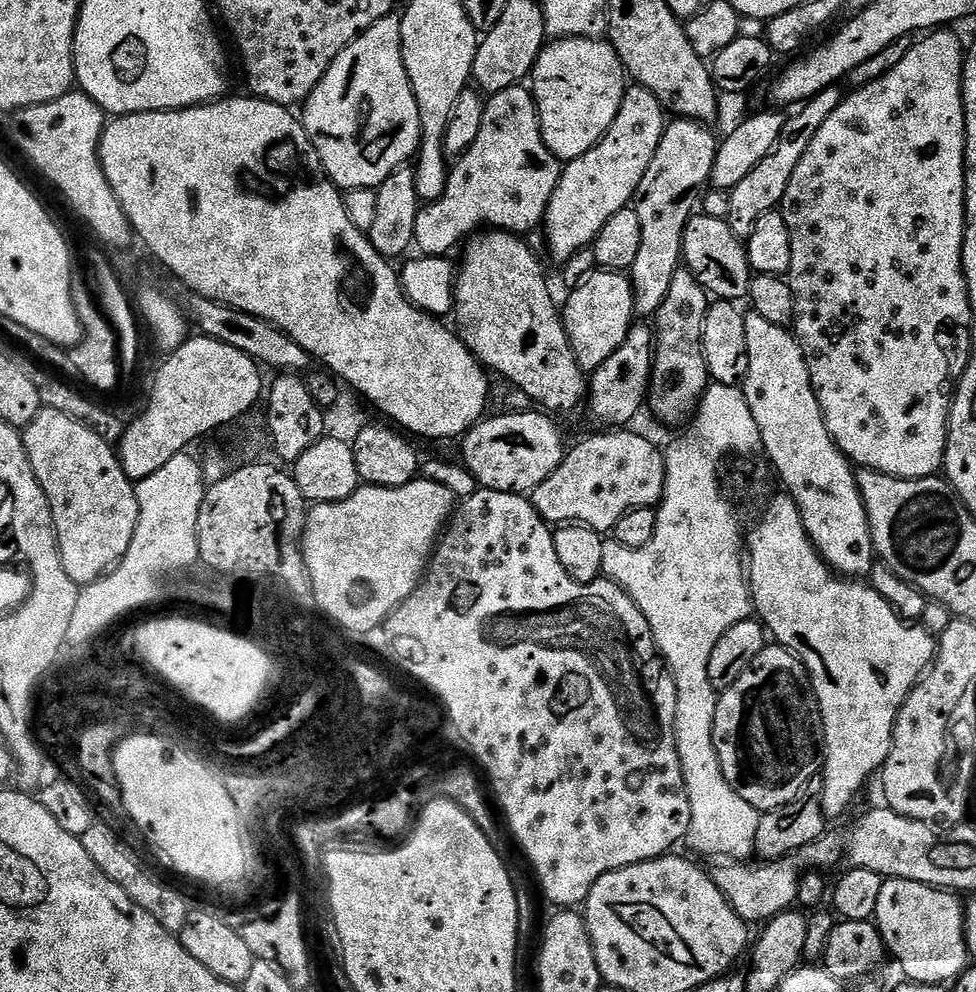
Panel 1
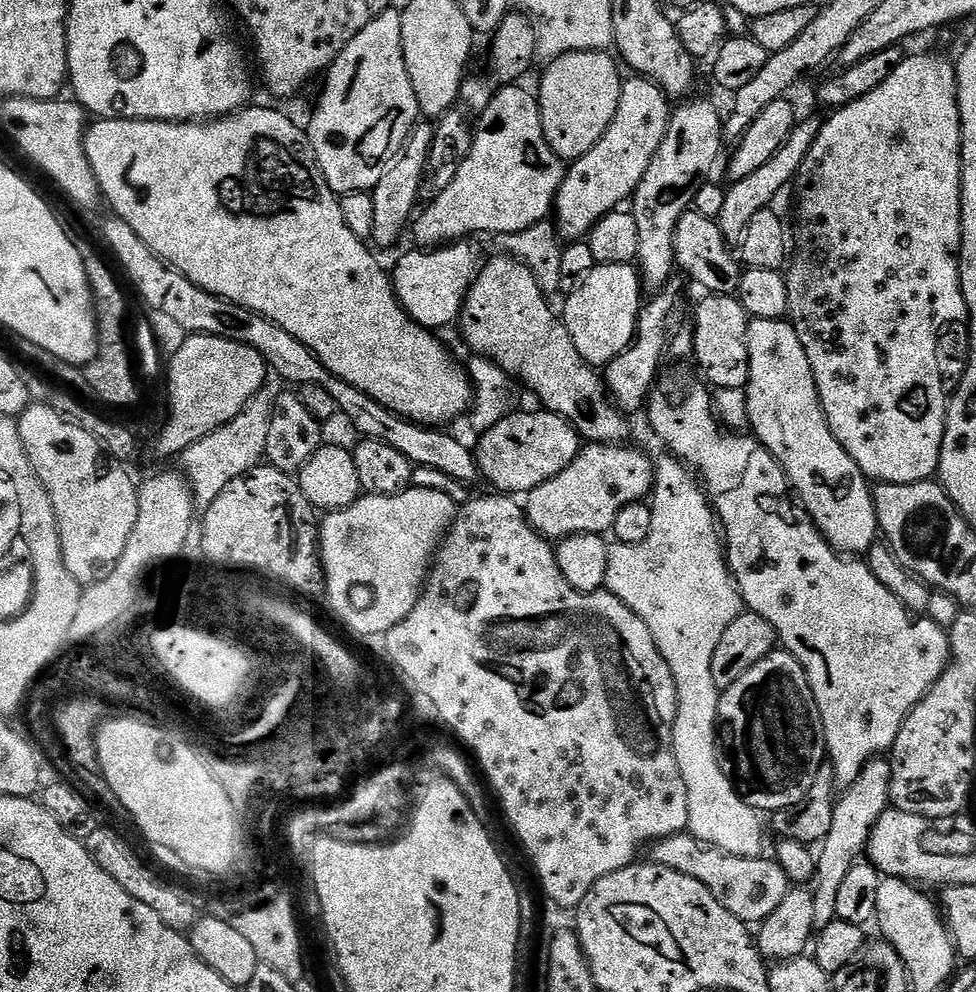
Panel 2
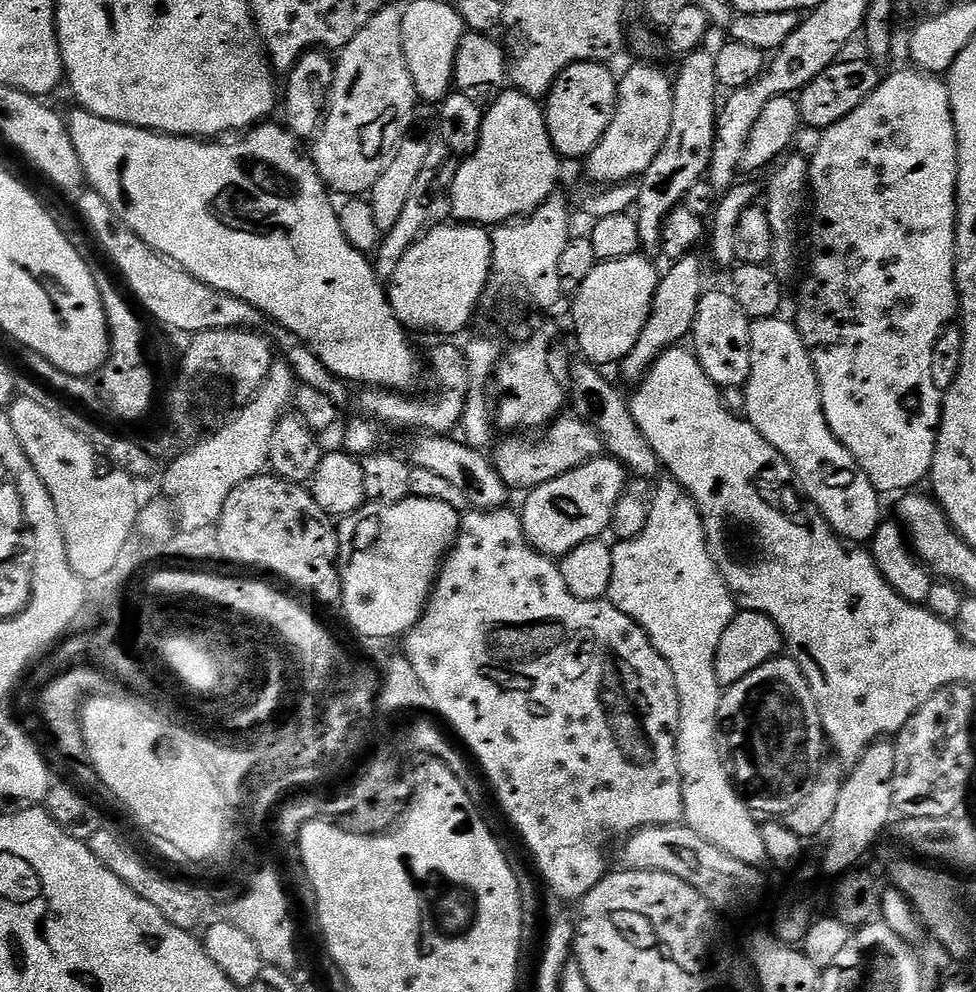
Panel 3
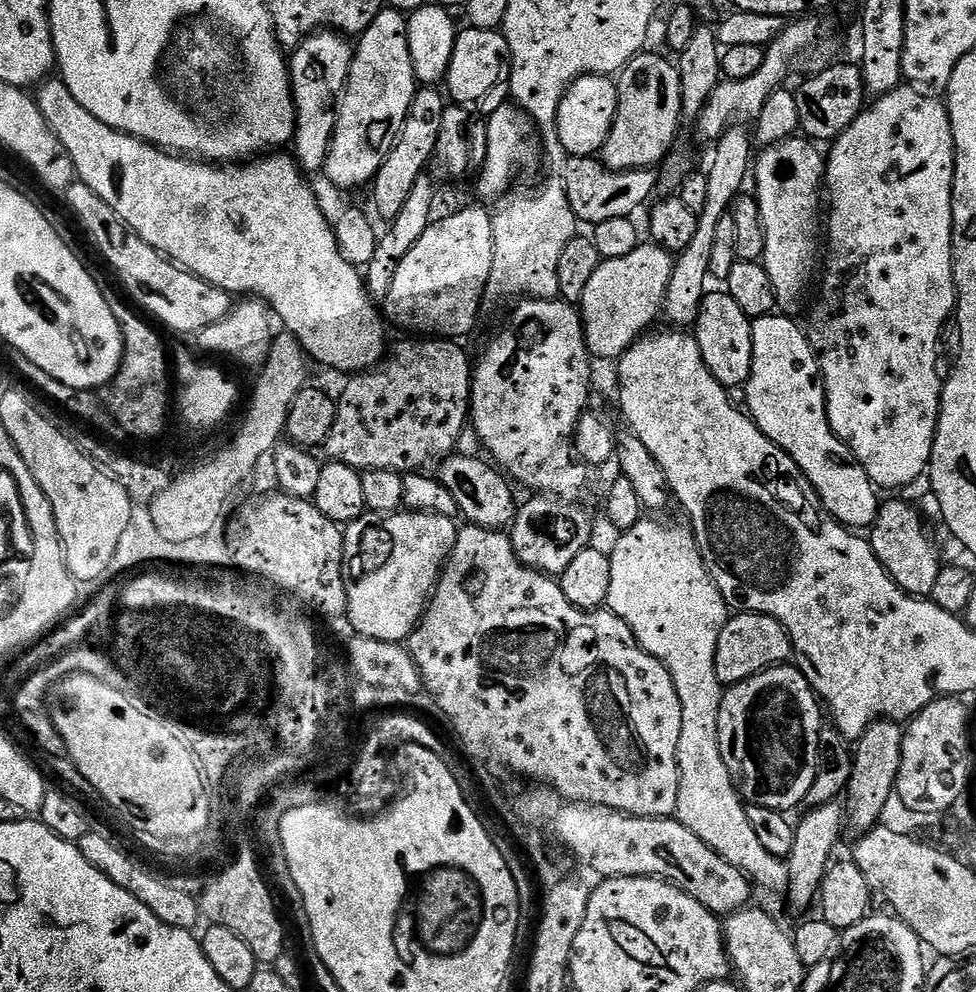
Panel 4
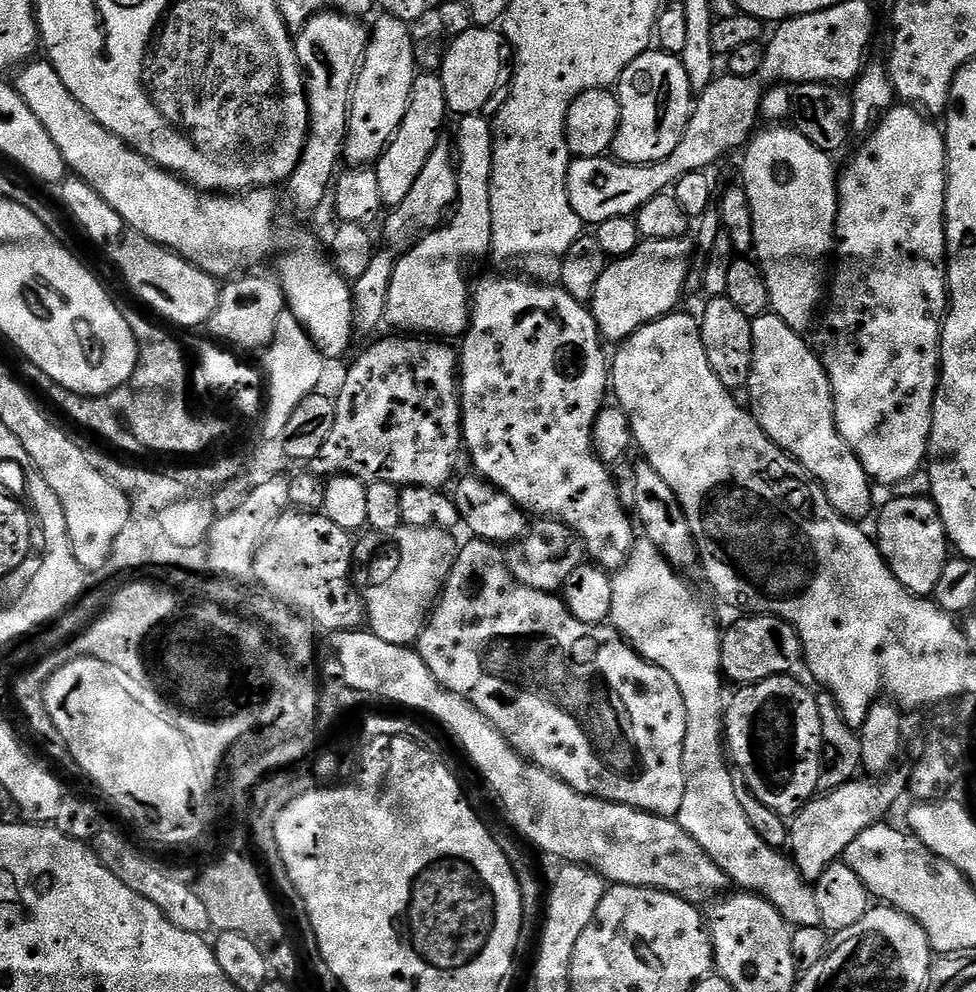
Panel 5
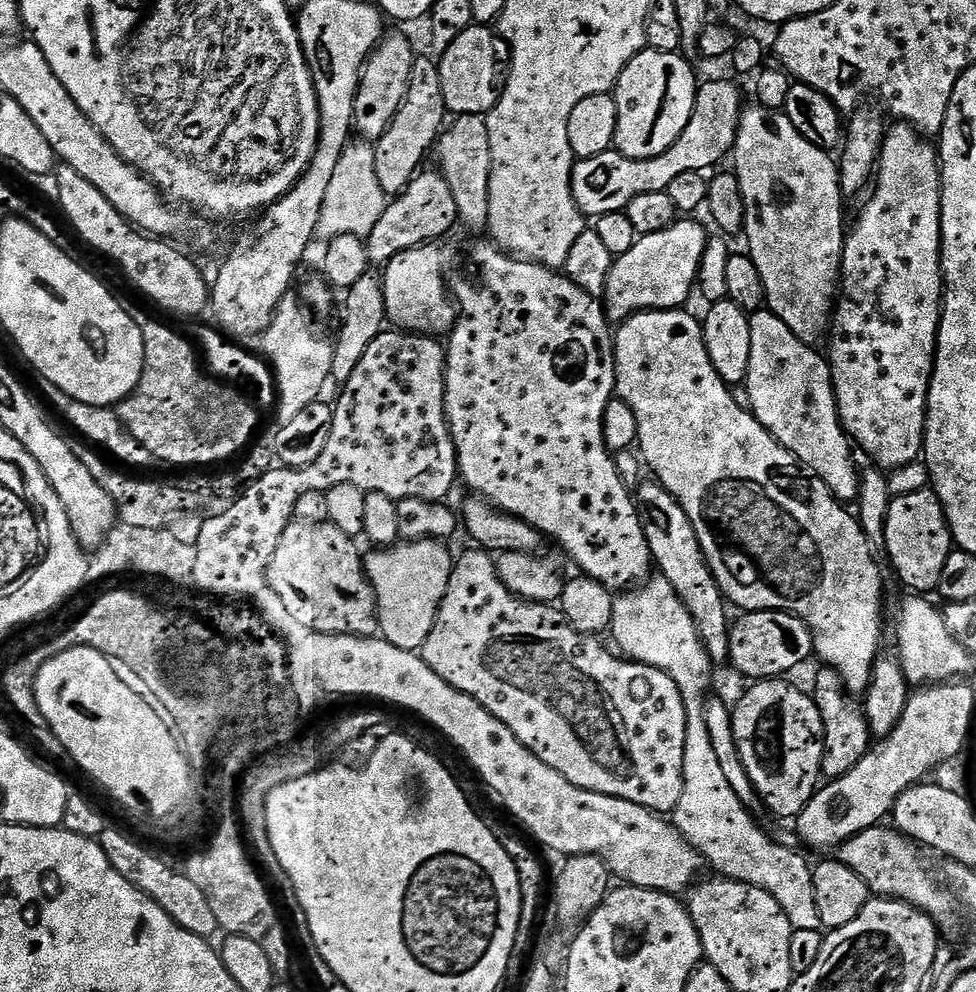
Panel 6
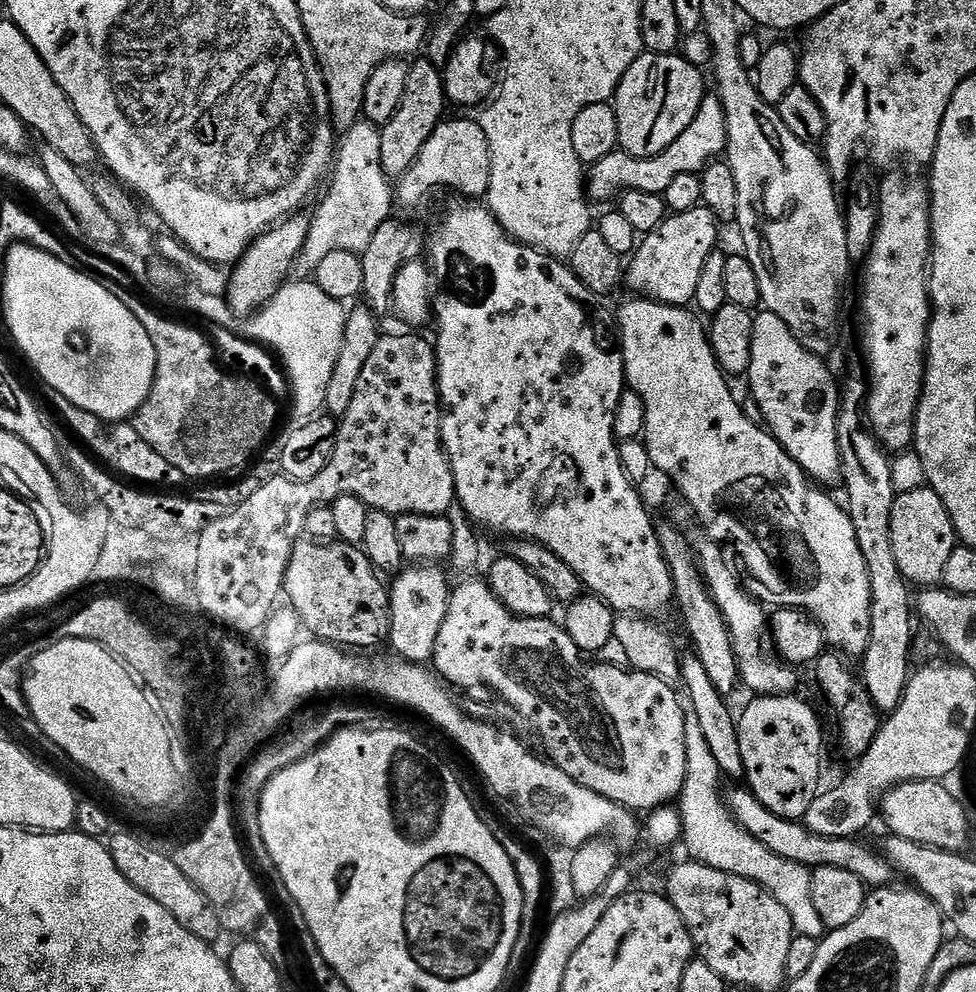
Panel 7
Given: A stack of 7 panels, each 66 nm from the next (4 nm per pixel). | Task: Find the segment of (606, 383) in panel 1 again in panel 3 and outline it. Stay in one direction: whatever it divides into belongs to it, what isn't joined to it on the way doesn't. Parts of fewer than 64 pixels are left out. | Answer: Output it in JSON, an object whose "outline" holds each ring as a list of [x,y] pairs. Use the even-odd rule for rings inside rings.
{"outline":[[[689,254],[681,260],[673,260],[667,266],[669,268],[663,269],[660,285],[656,287],[650,318],[646,326],[642,326],[642,334],[638,342],[634,342],[634,350],[630,350],[630,354],[626,354],[626,358],[618,365],[618,371],[626,379],[632,380],[631,382],[643,380],[648,369],[665,350],[691,337],[694,318],[698,314],[698,302],[706,291],[704,268],[696,254]]]}

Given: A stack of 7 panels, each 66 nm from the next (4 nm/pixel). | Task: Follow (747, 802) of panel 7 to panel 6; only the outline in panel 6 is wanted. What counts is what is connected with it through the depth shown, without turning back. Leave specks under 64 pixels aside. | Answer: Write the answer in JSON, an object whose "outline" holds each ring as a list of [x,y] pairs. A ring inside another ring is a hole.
{"outline":[[[884,827],[867,828],[841,844],[838,858],[843,864],[850,866],[850,870],[854,870],[854,874],[858,874],[862,882],[866,882],[873,897],[891,898],[914,906],[940,926],[954,923],[956,912],[958,913],[956,897],[937,877],[937,881],[932,877],[931,870],[924,865],[924,860],[920,857],[921,849],[913,841],[895,827]]]}

